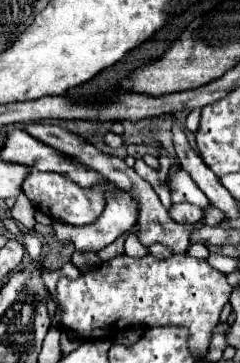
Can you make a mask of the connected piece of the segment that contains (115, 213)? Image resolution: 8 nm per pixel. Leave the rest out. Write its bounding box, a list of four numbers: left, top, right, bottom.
[54,193,138,251]

